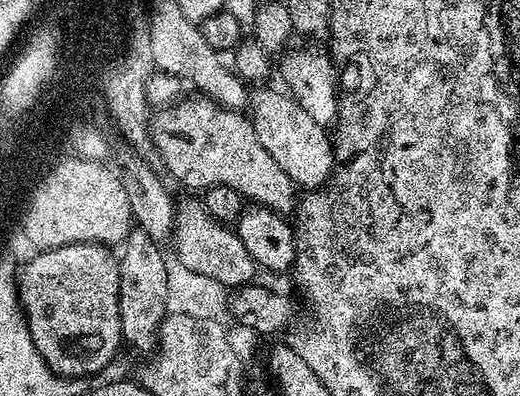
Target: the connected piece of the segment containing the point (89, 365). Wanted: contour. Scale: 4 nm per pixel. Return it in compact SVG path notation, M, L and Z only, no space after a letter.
M73 243L67 247L52 247L39 250L34 256L21 264L17 272L18 302L21 304L22 312L25 315L28 333L31 334L32 341L39 350L40 355L48 365L48 369L62 376L66 380L85 380L86 375L94 375L97 371L102 371L114 359L114 354L118 351L118 346L123 346L122 326L120 325L120 273L118 272L119 260L113 255L109 246L100 243Z

